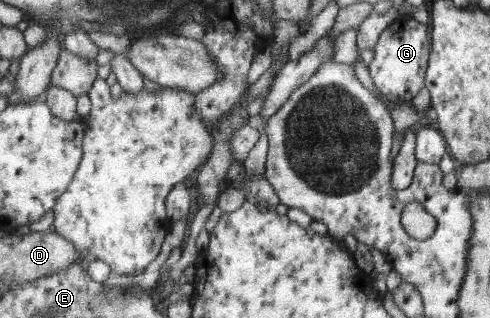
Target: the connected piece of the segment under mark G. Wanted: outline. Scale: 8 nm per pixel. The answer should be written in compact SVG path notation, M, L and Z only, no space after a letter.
M398 16L380 36L374 59L367 66L379 93L388 100L412 101L424 87L424 72L427 70L431 52L430 24L420 24L415 18Z

